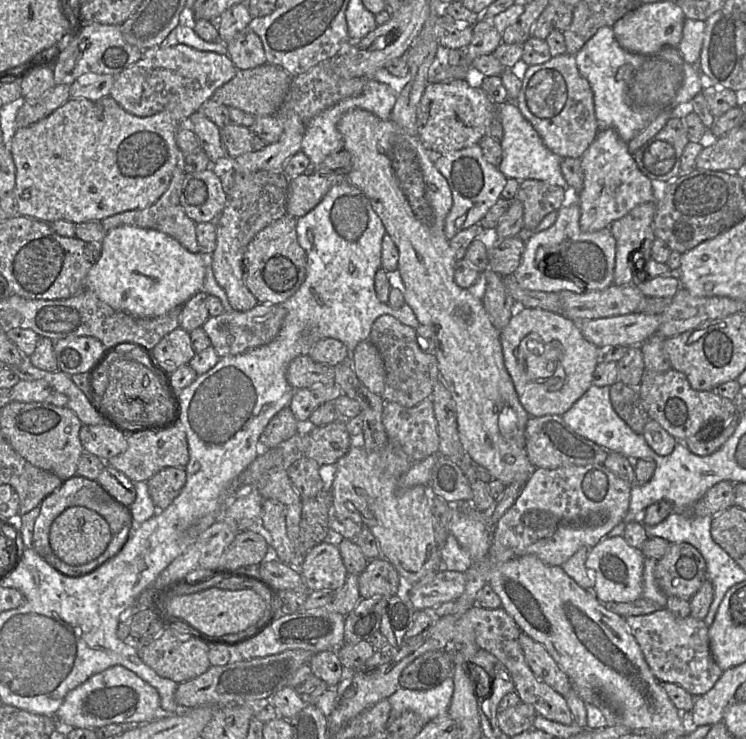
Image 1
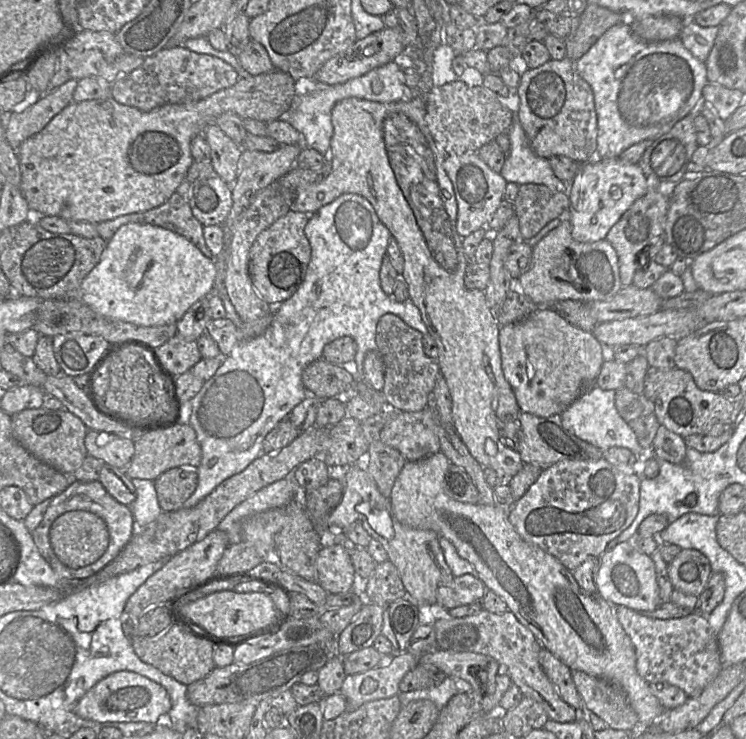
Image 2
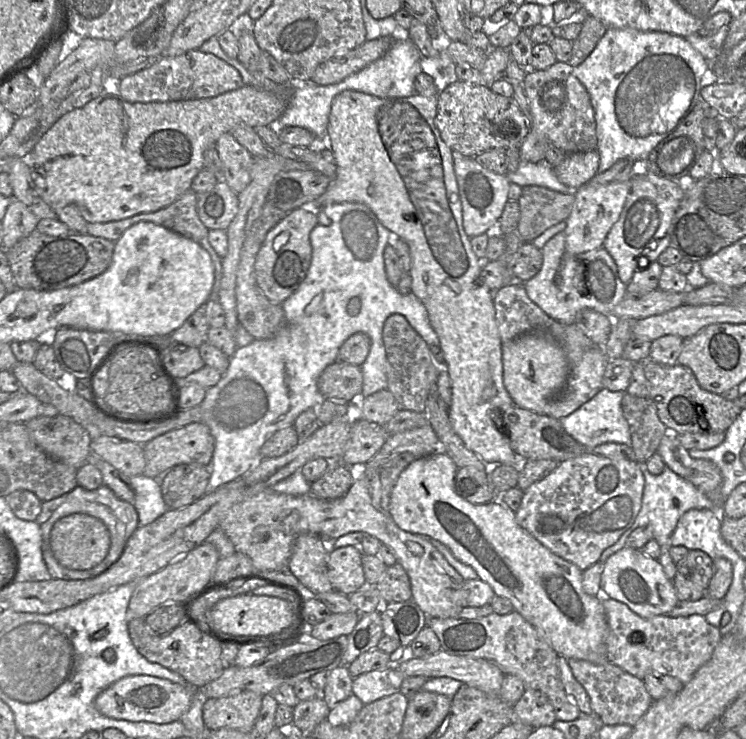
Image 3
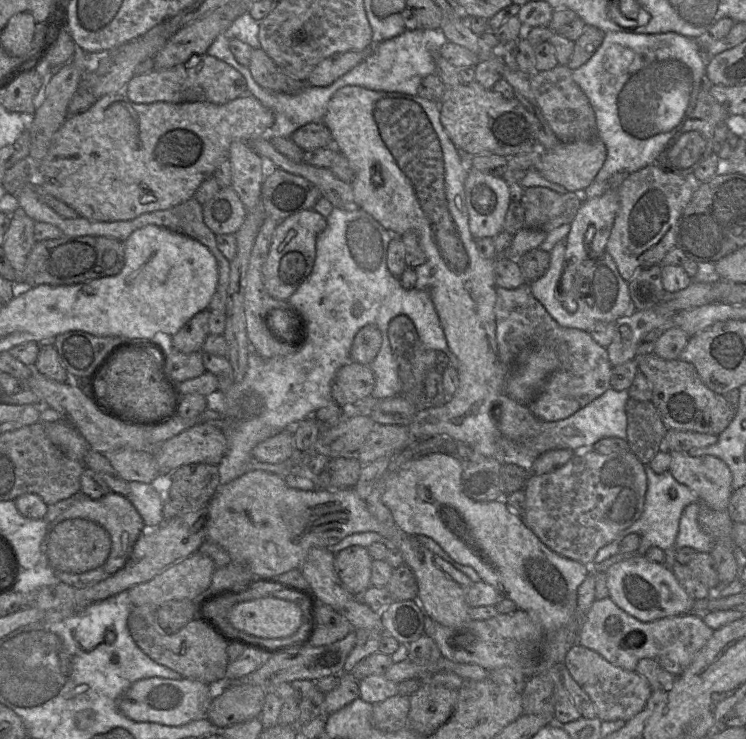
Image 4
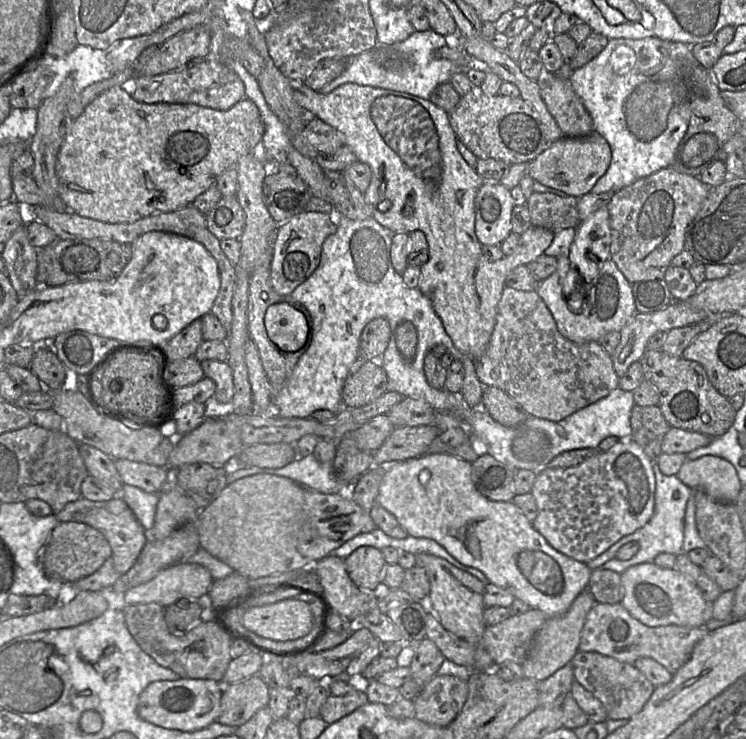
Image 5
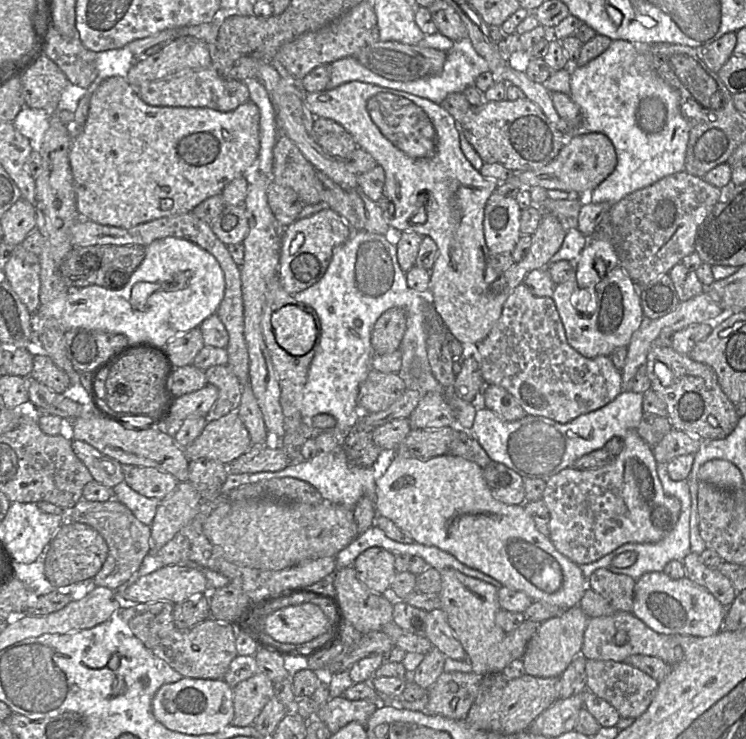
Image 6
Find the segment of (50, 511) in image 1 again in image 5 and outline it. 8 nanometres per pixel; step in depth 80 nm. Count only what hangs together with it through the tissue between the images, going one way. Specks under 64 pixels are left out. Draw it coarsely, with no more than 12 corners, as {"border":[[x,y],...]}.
{"border":[[131,509],[77,513],[75,521],[97,529],[125,574],[147,544],[147,530]]}

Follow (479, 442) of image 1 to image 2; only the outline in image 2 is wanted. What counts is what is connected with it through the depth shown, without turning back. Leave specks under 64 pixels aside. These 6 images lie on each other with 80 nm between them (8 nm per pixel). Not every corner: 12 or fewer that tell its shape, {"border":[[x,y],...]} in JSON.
{"border":[[413,98],[331,112],[314,214],[369,201],[439,352],[454,429],[483,468],[524,463],[502,431],[522,411],[457,200]]}

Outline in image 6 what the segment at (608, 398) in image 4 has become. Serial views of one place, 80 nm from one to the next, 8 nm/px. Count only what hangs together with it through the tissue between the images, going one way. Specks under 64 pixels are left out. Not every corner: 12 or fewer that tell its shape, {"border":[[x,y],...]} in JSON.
{"border":[[622,391],[561,424],[476,410],[471,433],[491,461],[547,482],[613,437],[643,394]]}

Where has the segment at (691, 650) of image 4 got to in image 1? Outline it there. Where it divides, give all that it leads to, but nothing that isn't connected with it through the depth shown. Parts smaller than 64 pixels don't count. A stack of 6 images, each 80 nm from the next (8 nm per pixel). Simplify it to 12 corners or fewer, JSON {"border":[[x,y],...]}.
{"border":[[667,609],[624,618],[661,683],[698,697],[723,671],[708,627]]}

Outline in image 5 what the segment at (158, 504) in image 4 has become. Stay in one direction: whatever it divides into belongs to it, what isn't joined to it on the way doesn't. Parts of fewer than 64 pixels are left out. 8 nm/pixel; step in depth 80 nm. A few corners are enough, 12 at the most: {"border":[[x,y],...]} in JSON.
{"border":[[124,484],[118,495],[143,528],[151,529],[159,493]]}

